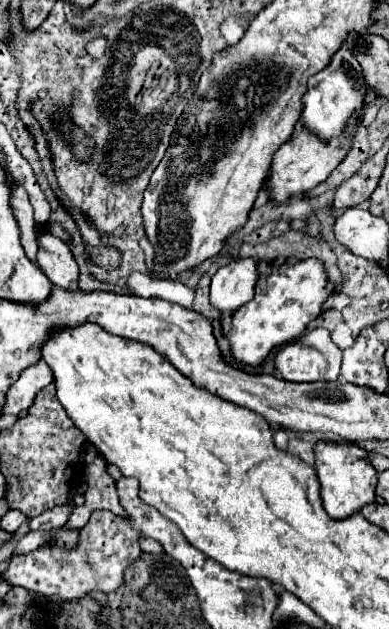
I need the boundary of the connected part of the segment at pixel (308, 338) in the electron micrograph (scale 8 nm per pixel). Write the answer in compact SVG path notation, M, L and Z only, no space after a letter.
M313 329L299 337L295 343L285 345L275 355L277 375L287 381L297 383L313 383L313 381L337 381L341 369L341 349L331 341L331 331L327 329Z

